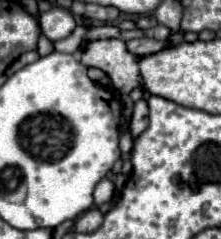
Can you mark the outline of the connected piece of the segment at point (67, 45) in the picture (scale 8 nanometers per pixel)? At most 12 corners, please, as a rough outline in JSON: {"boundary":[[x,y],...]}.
{"boundary":[[83,26],[63,40],[55,42],[55,50],[73,54],[85,36]]}

